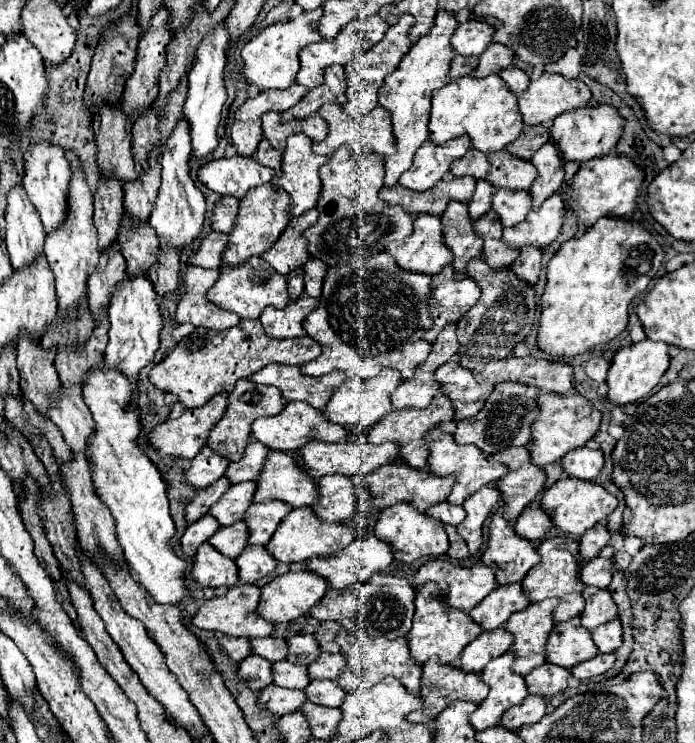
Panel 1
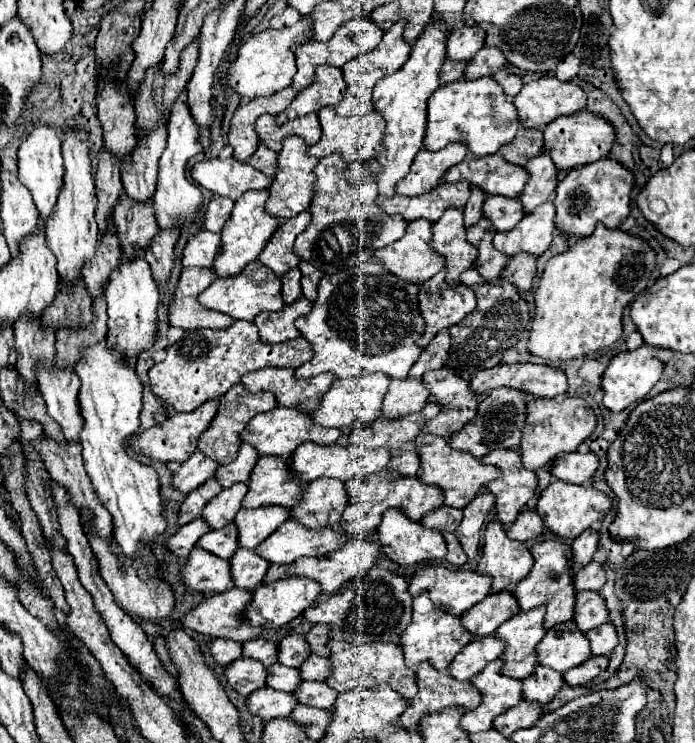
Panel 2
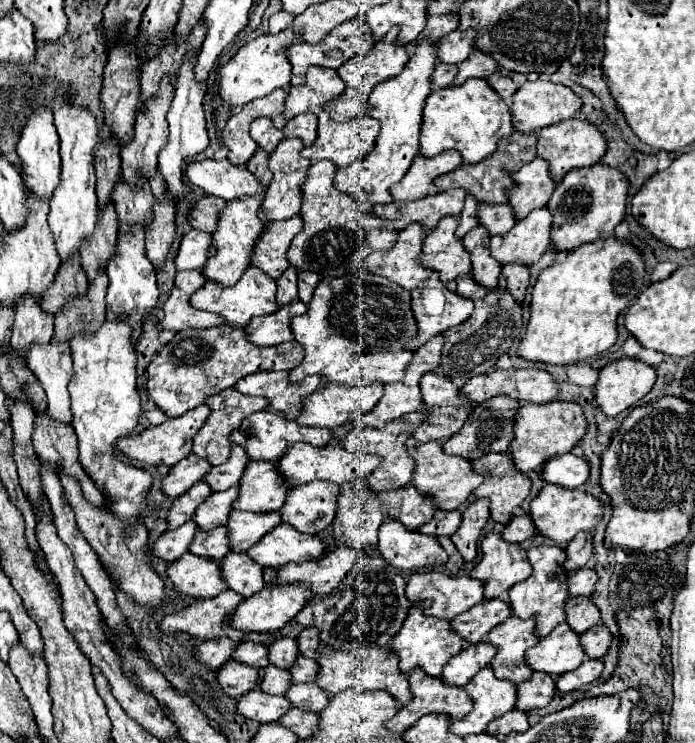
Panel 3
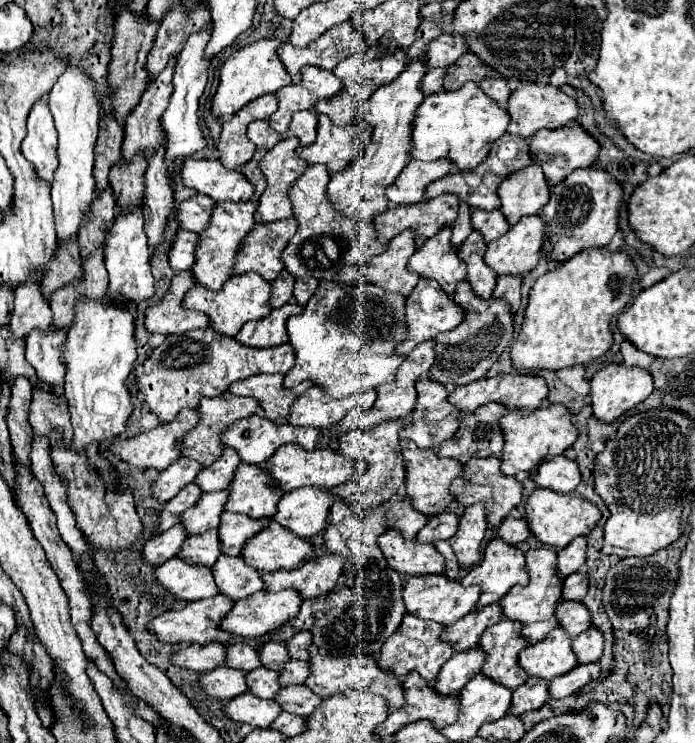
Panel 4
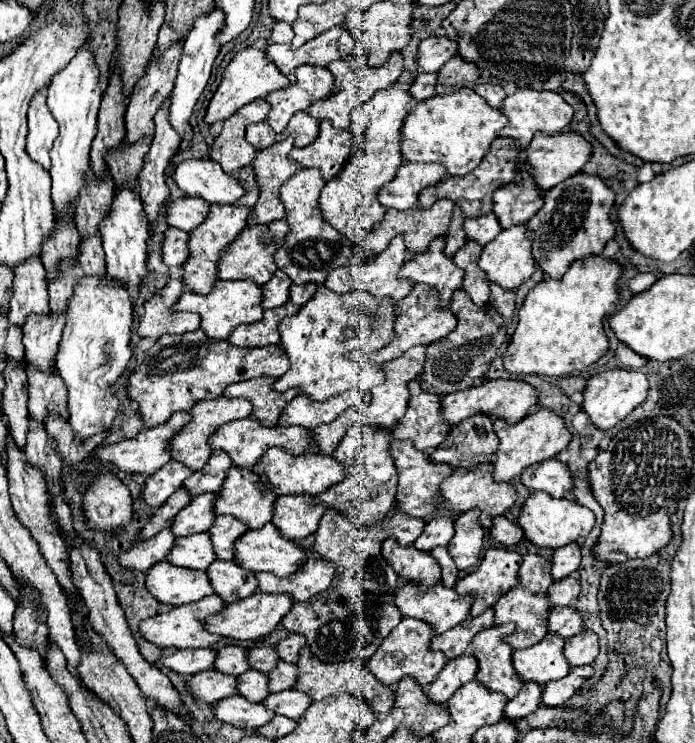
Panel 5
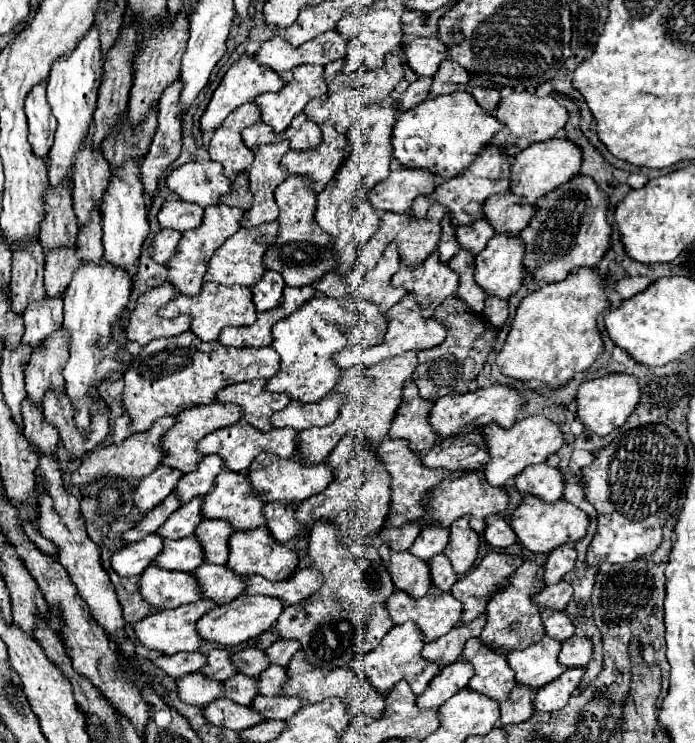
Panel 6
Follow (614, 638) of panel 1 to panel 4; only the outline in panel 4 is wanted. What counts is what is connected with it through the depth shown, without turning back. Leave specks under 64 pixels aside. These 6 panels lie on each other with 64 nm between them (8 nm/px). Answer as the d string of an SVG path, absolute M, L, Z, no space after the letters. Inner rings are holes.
M588 628L588 632L582 632L574 638L574 652L578 656L578 662L598 662L604 652L604 636L598 628Z

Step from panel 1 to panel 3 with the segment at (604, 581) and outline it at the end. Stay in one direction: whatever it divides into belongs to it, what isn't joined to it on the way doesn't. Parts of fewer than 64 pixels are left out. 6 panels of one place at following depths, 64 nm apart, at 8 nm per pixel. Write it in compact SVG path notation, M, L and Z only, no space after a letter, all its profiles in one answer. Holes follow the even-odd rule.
M580 568L578 572L570 574L568 578L568 592L570 596L590 596L596 588L598 574L594 568Z

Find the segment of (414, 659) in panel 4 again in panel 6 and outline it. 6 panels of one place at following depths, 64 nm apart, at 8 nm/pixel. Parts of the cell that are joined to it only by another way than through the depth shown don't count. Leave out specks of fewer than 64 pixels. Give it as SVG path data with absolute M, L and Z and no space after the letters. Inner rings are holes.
M404 622L404 624L398 624L394 626L384 638L382 642L374 648L374 652L368 652L366 656L354 660L350 666L354 668L354 672L366 680L370 680L370 684L380 690L380 692L386 692L390 690L396 682L400 682L402 678L410 682L412 686L412 692L414 694L422 694L430 680L440 672L440 668L436 668L436 664L428 664L428 660L424 660L420 656L424 648L424 638L422 638L422 632L416 628L416 624L412 622Z

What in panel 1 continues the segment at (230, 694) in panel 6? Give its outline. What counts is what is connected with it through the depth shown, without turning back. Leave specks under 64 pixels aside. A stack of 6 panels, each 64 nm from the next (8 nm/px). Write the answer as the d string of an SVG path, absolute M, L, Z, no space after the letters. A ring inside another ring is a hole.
M280 660L274 664L274 684L282 688L306 688L308 682L308 666L288 664L288 660Z

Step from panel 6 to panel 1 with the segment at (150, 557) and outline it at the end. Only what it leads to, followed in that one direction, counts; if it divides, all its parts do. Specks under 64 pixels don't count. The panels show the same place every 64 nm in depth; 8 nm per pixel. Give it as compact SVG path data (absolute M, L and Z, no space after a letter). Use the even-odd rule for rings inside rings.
M206 514L204 518L192 522L180 540L184 554L196 556L196 548L200 548L200 544L208 542L208 538L214 536L218 532L218 528L220 528L220 524L212 514Z

